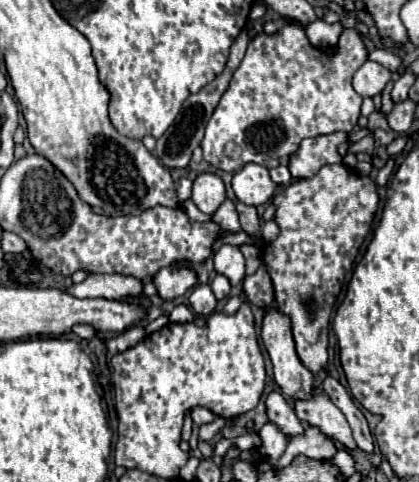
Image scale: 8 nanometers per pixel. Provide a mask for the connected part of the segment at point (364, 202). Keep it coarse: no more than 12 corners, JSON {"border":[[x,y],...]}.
{"border":[[323,166],[273,198],[263,262],[297,354],[327,366],[333,304],[371,230],[369,176]]}

